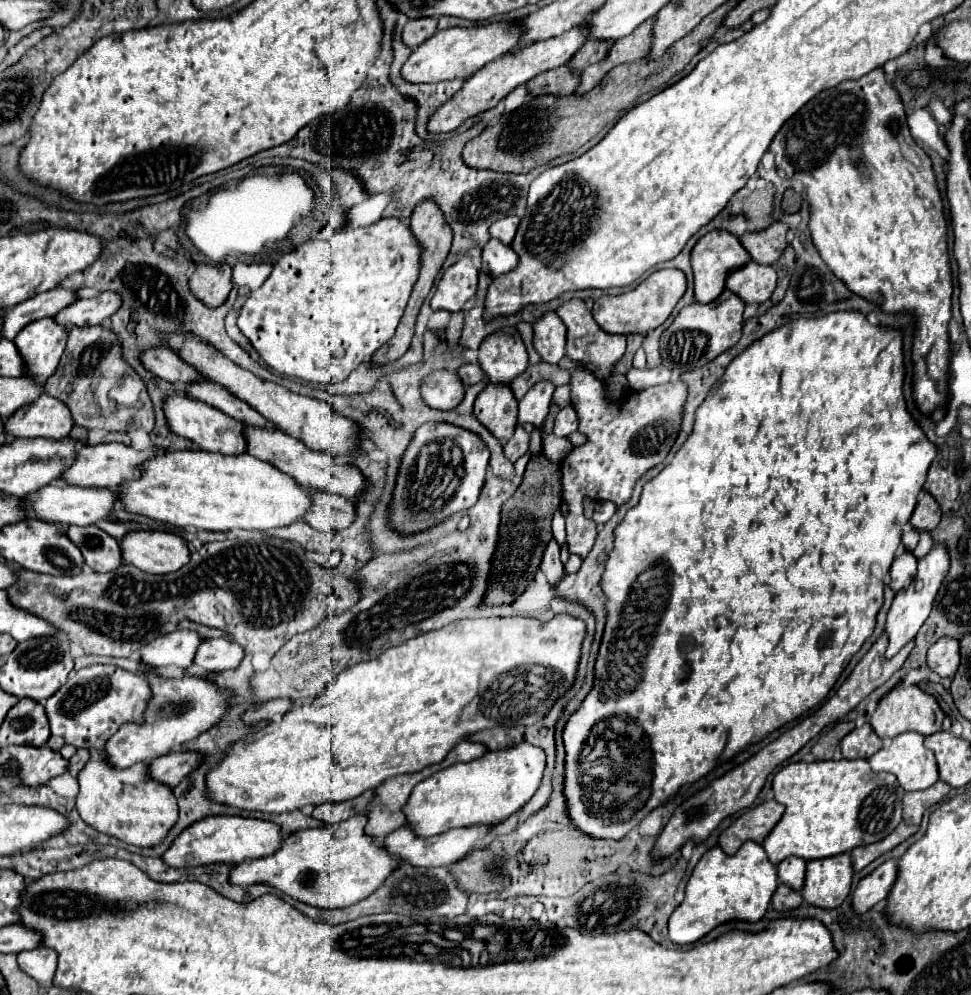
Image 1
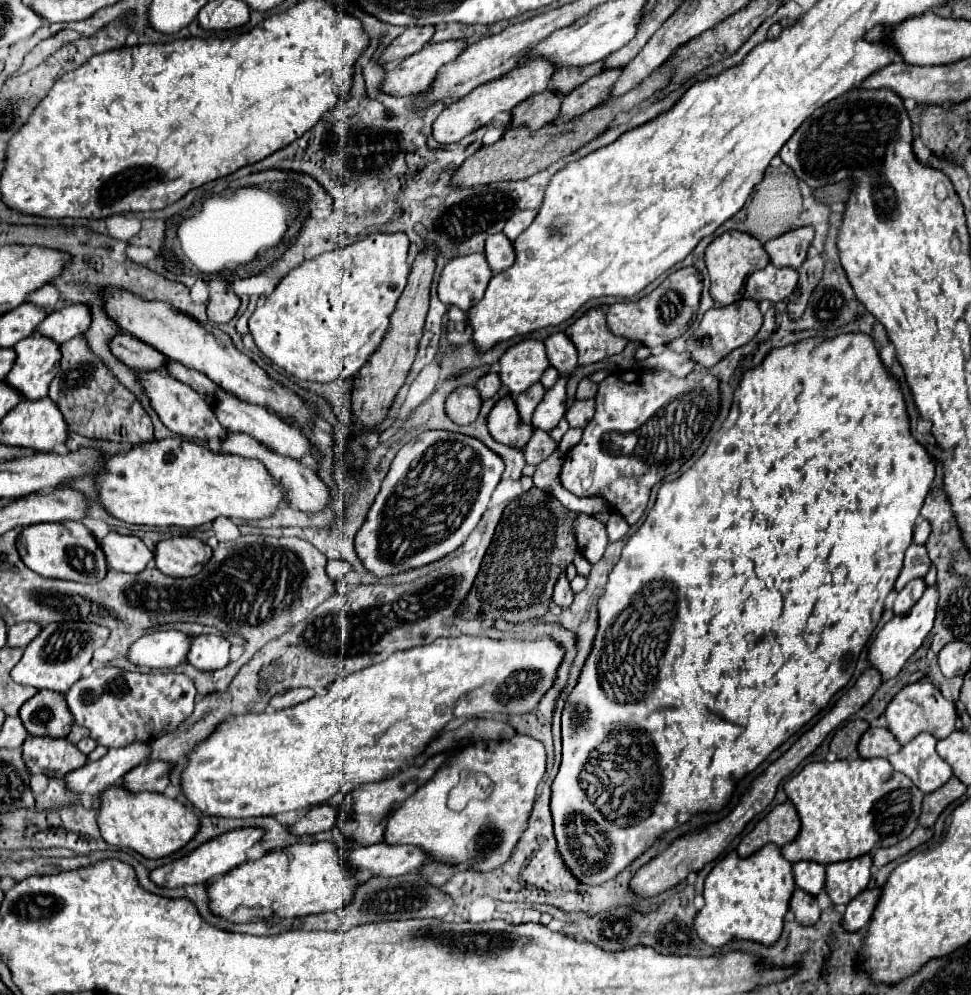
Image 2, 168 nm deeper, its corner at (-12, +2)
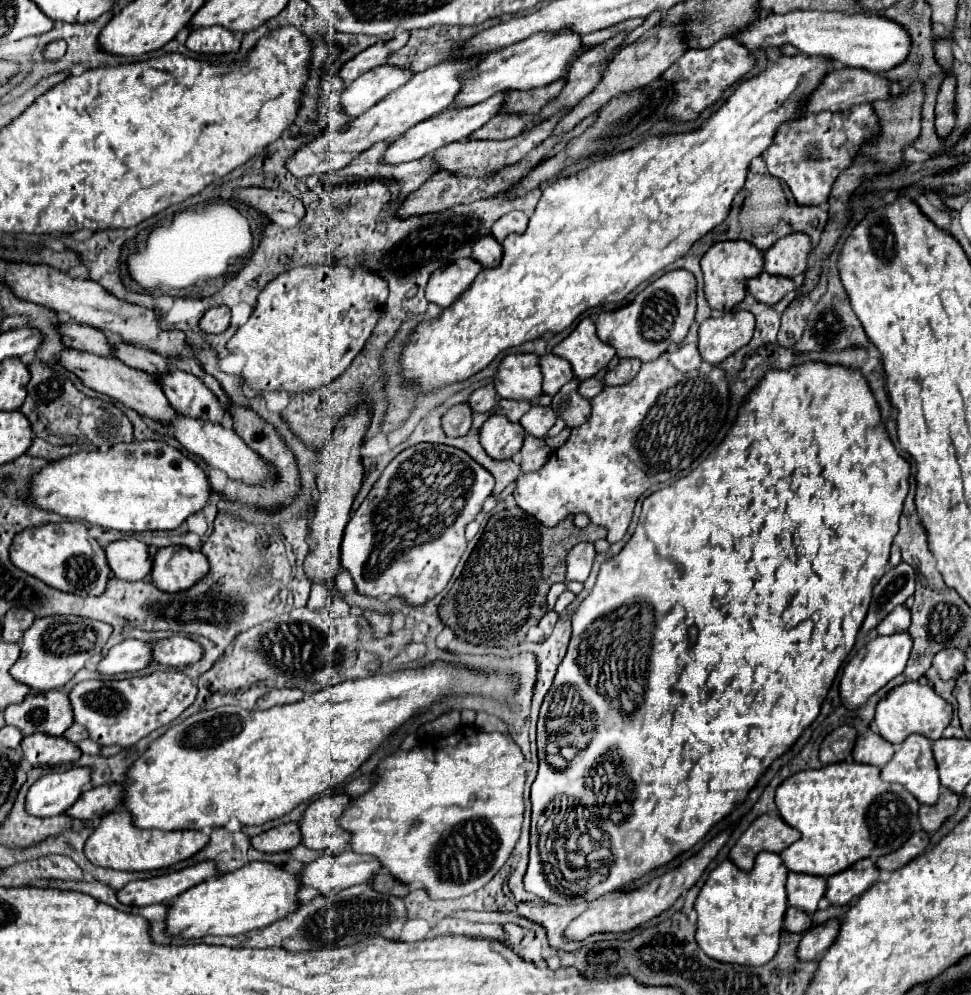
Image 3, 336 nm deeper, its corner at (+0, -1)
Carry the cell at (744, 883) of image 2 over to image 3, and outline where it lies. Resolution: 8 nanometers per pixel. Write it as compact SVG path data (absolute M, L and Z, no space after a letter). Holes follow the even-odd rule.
M760 852L750 872L740 870L730 860L720 862L708 874L708 880L696 898L698 946L720 962L762 966L772 960L778 950L782 920L788 908L786 874L788 868L782 864L780 856L772 852Z

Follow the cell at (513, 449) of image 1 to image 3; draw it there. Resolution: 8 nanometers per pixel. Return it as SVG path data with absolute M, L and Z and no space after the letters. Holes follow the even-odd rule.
M526 436L524 438L524 446L520 450L522 454L522 472L532 472L542 468L542 464L546 464L548 456L550 456L550 448L542 438L534 438L534 436Z

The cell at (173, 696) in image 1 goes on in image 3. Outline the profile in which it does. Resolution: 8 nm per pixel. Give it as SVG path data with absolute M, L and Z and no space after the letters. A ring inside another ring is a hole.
M70 768L66 772L50 772L36 780L26 796L26 810L38 818L64 814L80 798L92 782L88 768Z

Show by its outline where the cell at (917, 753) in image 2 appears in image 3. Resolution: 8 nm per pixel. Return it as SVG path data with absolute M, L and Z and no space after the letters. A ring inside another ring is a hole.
M908 736L880 776L886 782L902 784L920 804L934 804L940 796L942 786L932 756L932 742L926 736Z

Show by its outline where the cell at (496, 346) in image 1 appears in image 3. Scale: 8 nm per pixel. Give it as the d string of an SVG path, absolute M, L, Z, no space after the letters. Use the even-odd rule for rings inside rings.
M508 354L494 376L500 398L536 400L542 394L542 374L536 354Z

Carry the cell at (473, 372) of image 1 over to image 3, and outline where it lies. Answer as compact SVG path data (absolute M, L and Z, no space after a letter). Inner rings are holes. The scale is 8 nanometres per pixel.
M486 384L478 390L474 390L468 398L468 404L474 412L490 412L496 406L496 392L492 384Z

